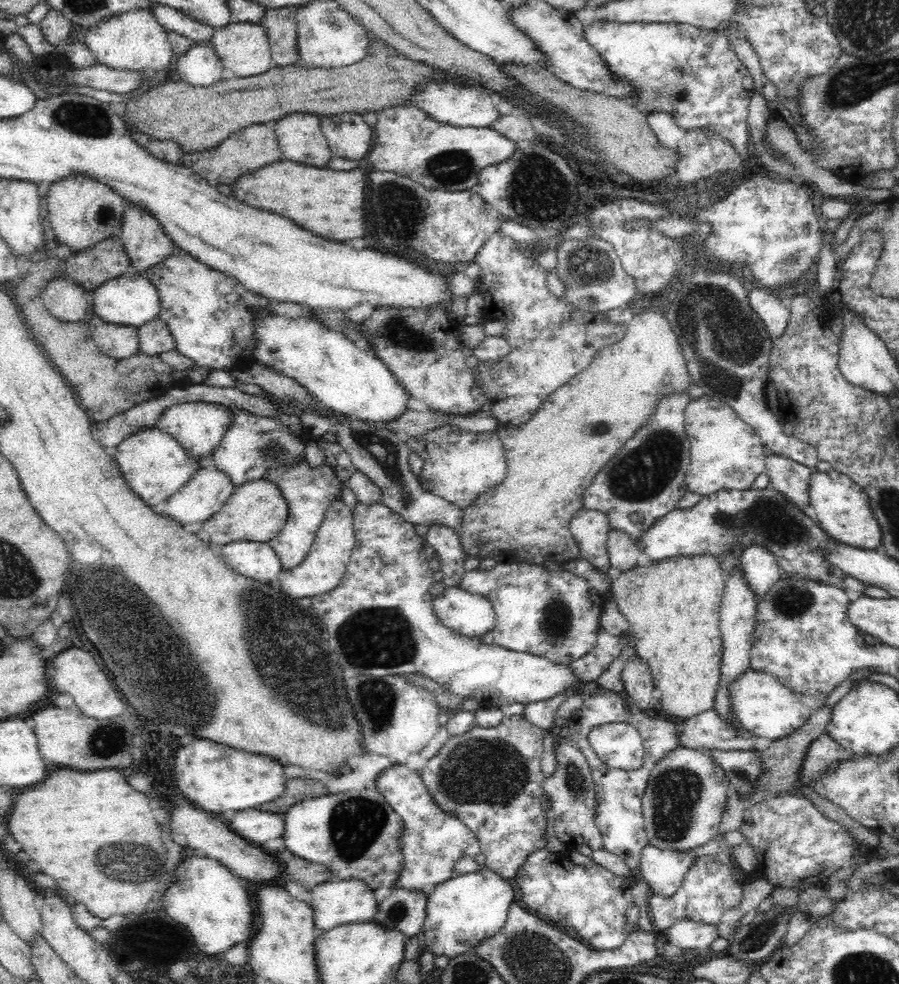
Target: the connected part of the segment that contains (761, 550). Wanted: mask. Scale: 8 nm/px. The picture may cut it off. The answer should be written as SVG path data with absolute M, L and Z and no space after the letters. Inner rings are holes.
M759 544L746 546L739 560L746 586L758 601L784 576L783 568L779 566L776 557Z

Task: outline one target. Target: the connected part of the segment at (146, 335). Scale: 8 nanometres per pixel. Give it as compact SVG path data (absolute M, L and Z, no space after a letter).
M156 317L138 327L139 352L154 356L175 348L175 339L162 318Z

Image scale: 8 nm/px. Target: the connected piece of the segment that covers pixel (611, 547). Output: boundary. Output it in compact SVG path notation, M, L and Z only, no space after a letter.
M611 529L607 538L610 564L622 572L634 568L641 550L638 543L628 533Z

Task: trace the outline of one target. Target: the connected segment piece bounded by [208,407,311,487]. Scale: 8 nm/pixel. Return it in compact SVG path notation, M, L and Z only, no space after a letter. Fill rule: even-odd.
M230 407L229 412L231 412L232 424L214 449L208 463L225 472L235 487L254 479L262 479L266 470L298 464L302 458L305 458L304 448L311 439L306 430L303 430L303 435L296 436L276 417L266 418L236 407ZM268 446L277 448L277 453L271 459L264 455L264 448Z

